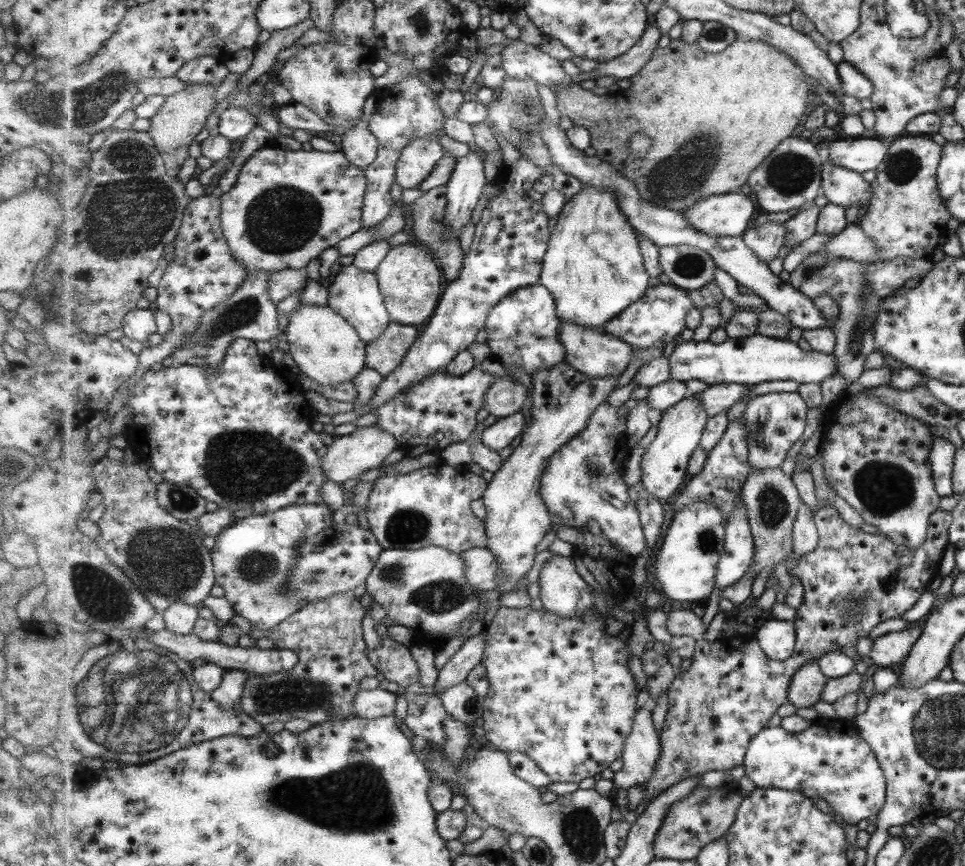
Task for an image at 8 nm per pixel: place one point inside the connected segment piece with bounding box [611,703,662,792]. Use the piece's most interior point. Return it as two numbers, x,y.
643,749

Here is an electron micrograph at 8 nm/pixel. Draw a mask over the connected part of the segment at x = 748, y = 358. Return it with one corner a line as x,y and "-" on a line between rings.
757,333
747,338
733,338
726,340
723,344
713,344
706,341
678,341
673,353
669,356
672,366
672,379
687,382
695,379
706,382
709,385
718,384
761,384
761,382
771,382
771,380
795,380
795,382
809,384
809,382
823,382
825,378
833,376
838,371
838,359
834,354
823,354
817,351
801,350
797,343
788,339
773,338

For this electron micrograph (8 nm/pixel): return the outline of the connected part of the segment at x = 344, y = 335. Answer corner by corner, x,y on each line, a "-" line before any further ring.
300,304
289,314
288,319
290,325
284,332
287,344
293,360
295,360
298,368
311,377
321,386
339,386
344,382
354,382
354,378
366,369
367,360
367,344
359,336
358,330
347,322
345,316
335,311
328,304
319,306
318,304

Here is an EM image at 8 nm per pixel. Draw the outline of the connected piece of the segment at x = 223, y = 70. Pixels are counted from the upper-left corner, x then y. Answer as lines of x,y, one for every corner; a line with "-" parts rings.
207,56
197,58
183,66
176,78
187,83
221,84
229,76
229,68
221,60

